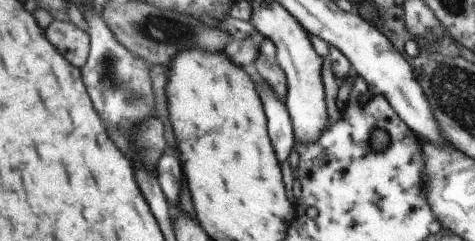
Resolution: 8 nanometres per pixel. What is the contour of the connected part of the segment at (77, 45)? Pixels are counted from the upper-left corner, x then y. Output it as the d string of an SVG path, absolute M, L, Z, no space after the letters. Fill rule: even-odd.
M52 21L47 29L47 38L75 62L75 66L82 68L86 65L86 59L89 57L89 36L83 30L79 30L70 21Z

